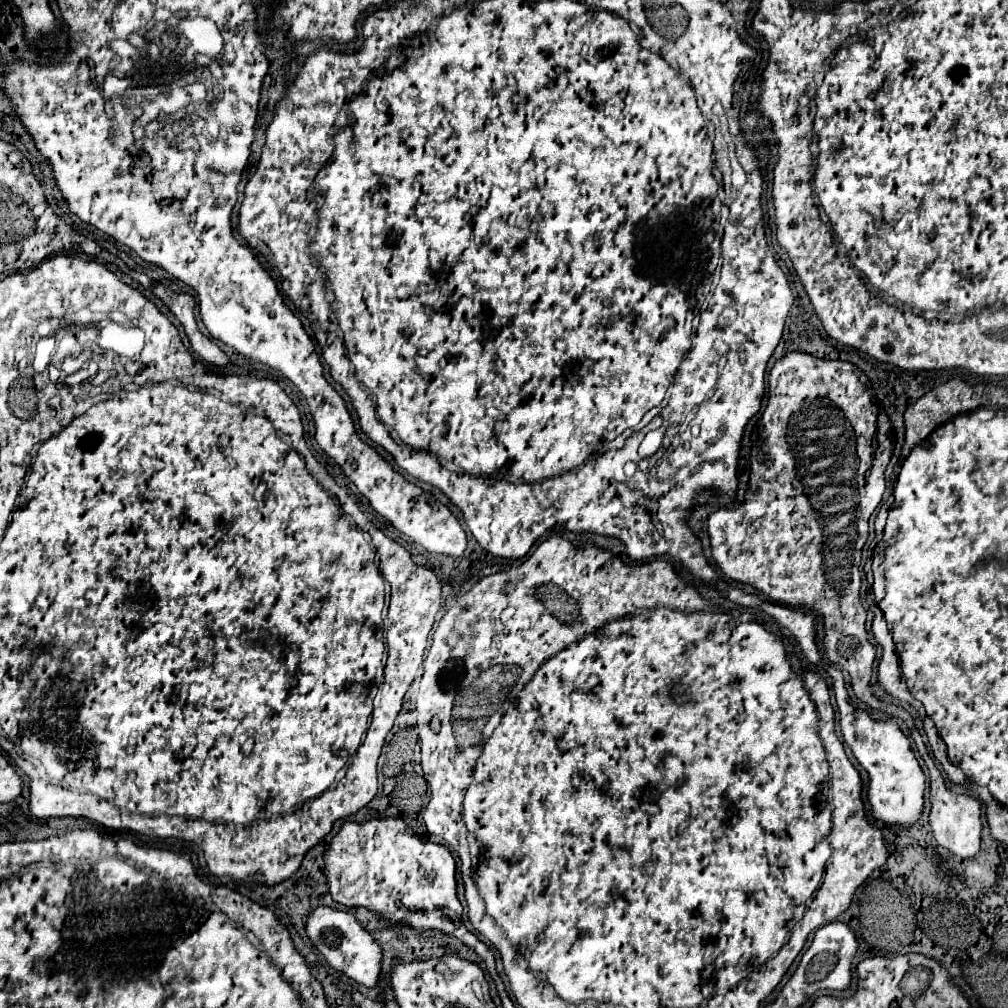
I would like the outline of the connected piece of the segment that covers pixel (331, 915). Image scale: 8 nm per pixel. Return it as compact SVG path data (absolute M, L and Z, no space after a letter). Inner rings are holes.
M318 907L308 915L306 931L316 945L316 949L328 959L328 963L346 973L356 983L362 983L366 987L378 987L380 971L382 971L382 949L374 941L374 937L356 921L356 917L348 911L336 911L330 907Z

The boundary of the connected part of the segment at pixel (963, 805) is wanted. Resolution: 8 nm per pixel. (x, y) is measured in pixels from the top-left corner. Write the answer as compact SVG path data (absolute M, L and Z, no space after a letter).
M912 733L916 739L916 749L922 751L922 759L930 771L930 827L934 833L934 839L946 847L950 853L958 857L974 857L980 851L980 831L982 831L982 819L980 819L980 803L976 799L970 799L968 795L958 795L950 791L934 763L934 759L928 755L924 743L920 741L918 733Z

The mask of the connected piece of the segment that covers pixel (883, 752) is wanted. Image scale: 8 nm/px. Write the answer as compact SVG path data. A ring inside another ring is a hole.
M827 666L826 671L832 678L832 688L836 695L836 703L840 713L840 729L843 741L852 749L858 763L870 775L868 799L872 805L872 815L878 821L888 825L914 825L924 809L924 789L926 777L916 761L910 741L902 733L896 721L877 721L868 712L861 710L856 704L848 701L848 691L842 672L834 666Z

